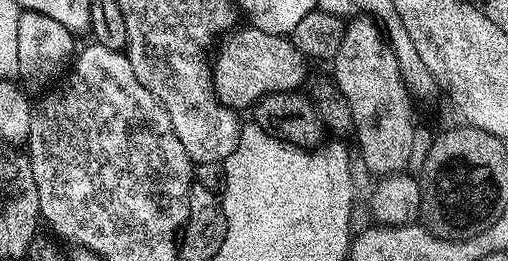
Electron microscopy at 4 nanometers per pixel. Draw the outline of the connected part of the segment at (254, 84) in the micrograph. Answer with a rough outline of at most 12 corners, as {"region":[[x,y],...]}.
{"region":[[238,26],[213,53],[214,97],[250,110],[301,89],[289,35]]}

